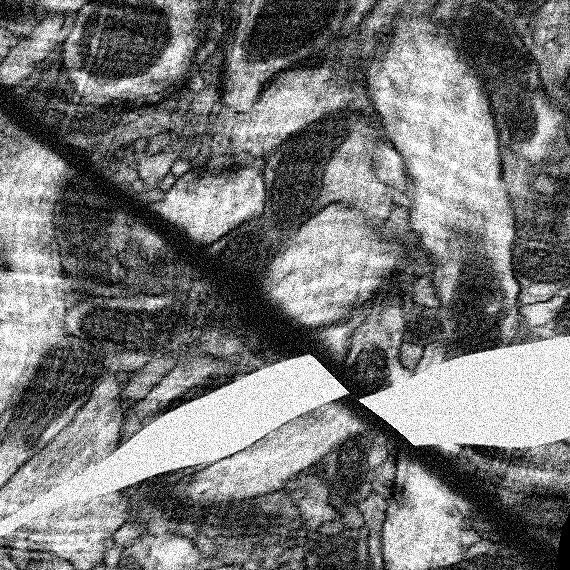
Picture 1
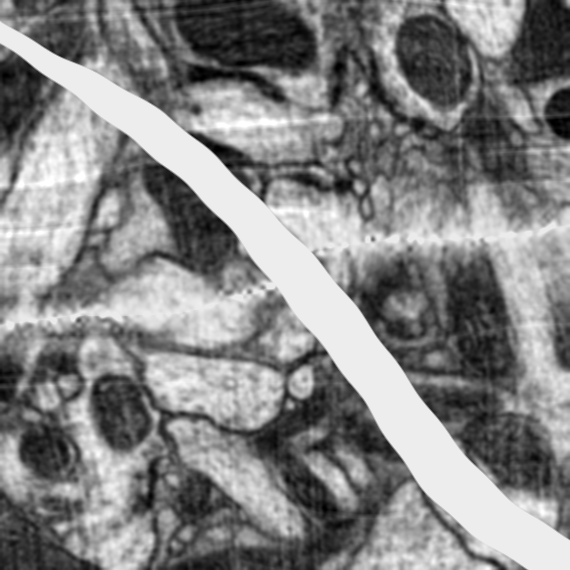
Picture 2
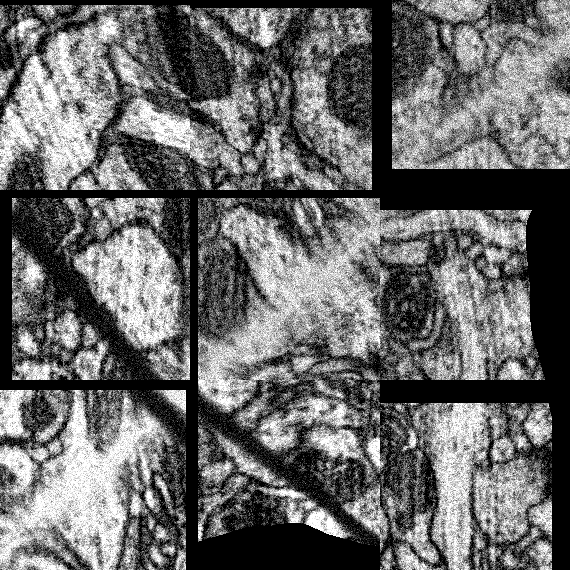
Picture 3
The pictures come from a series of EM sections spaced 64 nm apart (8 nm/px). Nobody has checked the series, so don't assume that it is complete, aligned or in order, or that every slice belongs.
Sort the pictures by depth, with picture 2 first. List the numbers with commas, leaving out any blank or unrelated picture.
2, 1, 3

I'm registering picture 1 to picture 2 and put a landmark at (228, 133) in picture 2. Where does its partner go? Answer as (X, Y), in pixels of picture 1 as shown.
(291, 121)

